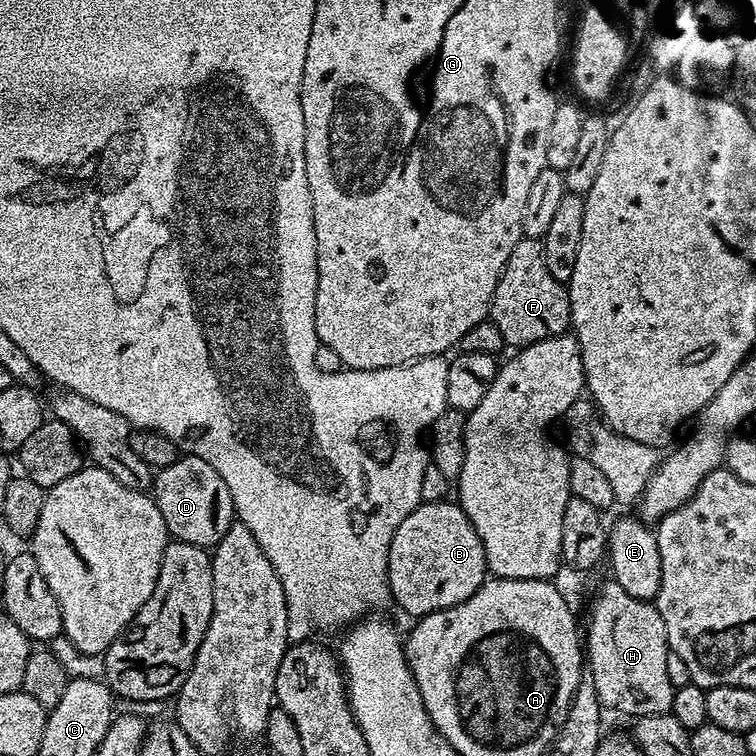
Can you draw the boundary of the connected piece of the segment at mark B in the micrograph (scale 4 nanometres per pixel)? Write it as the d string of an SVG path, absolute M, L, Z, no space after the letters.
M447 499L420 503L413 512L406 514L402 526L394 530L394 542L390 542L388 589L392 591L394 604L402 611L409 612L412 618L458 606L458 602L466 602L466 598L477 592L489 575L482 538L478 538L470 518L466 518L459 503L448 503Z

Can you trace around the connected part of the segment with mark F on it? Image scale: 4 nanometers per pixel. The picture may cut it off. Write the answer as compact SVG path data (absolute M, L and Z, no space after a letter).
M525 238L514 246L492 295L490 318L494 326L502 330L505 345L512 347L513 344L516 350L551 336L563 336L569 331L572 315L568 290L554 278L554 274L550 274L550 270L546 270L543 239Z

